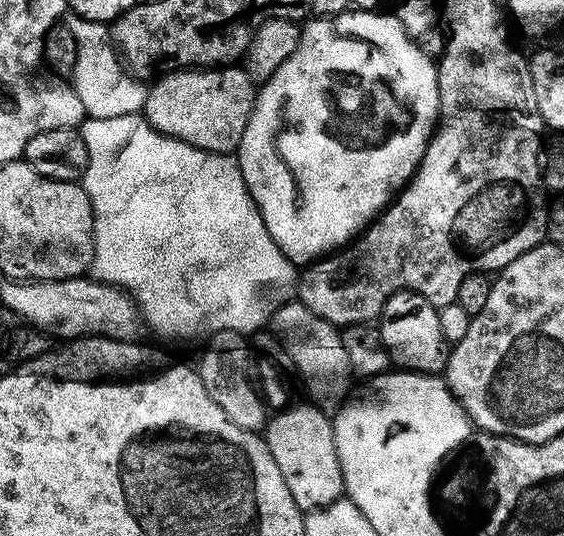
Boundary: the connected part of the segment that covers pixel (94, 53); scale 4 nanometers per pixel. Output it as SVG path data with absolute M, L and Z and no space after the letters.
M72 16L68 22L77 39L78 55L77 63L71 76L71 85L79 100L81 100L84 114L93 118L113 118L114 115L138 113L142 110L144 101L147 98L148 86L140 82L138 76L126 69L114 46L110 28L99 21L87 20L84 17Z

